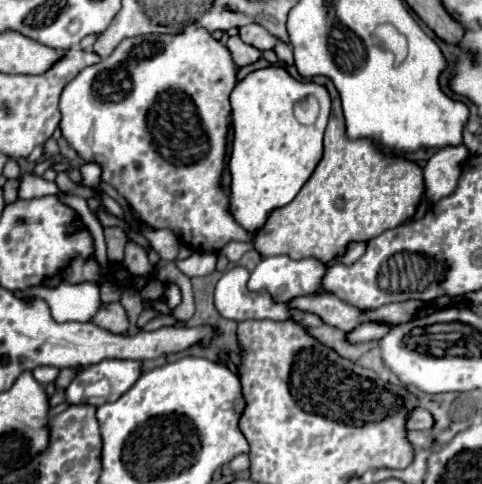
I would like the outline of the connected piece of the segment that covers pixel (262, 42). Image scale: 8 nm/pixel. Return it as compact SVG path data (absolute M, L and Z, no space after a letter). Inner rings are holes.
M260 24L240 26L238 32L240 32L240 38L242 38L246 44L250 44L250 46L254 46L254 48L258 48L258 50L272 50L274 44L276 44L276 38L274 38L272 34L268 34Z

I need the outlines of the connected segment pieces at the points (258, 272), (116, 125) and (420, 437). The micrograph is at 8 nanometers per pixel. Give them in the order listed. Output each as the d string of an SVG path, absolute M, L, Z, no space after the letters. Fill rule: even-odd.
M270 256L264 258L250 274L248 288L252 292L268 292L276 294L278 288L286 286L288 290L278 298L278 302L290 302L298 296L312 296L324 292L322 278L324 278L326 264L318 258L304 258L292 260L288 256Z
M186 26L180 34L126 38L108 58L84 68L62 90L62 136L86 162L102 166L102 180L114 186L148 226L168 228L192 250L208 254L220 252L232 240L252 242L252 234L228 214L228 192L224 188L230 126L228 94L236 84L236 72L238 66L230 50L214 40L206 28Z
M408 432L408 440L416 450L424 450L434 444L434 438L428 432Z

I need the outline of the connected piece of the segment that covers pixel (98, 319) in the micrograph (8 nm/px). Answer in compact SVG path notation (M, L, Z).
M120 302L104 304L98 310L98 314L92 318L92 322L96 322L104 330L110 330L112 334L124 334L124 332L128 332L128 326L130 326L126 310L122 308Z

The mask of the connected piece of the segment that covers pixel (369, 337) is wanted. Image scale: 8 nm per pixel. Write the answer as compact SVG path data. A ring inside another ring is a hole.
M362 322L354 330L346 332L346 340L350 344L364 344L364 342L374 342L382 340L388 332L392 330L392 324L382 324L382 322Z

